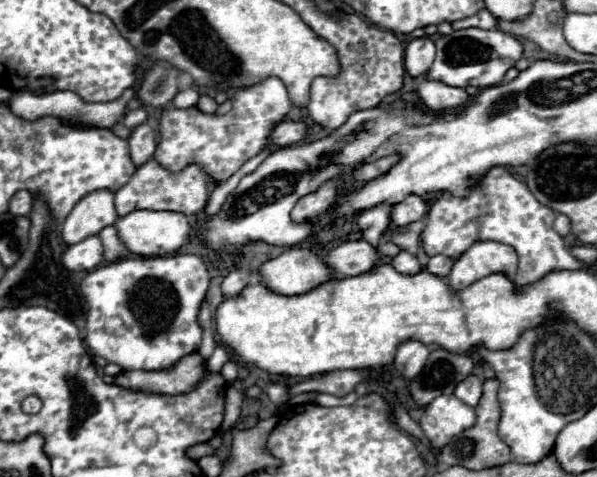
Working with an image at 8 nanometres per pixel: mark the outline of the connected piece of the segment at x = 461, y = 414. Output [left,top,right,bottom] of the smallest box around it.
[419,394,475,446]

